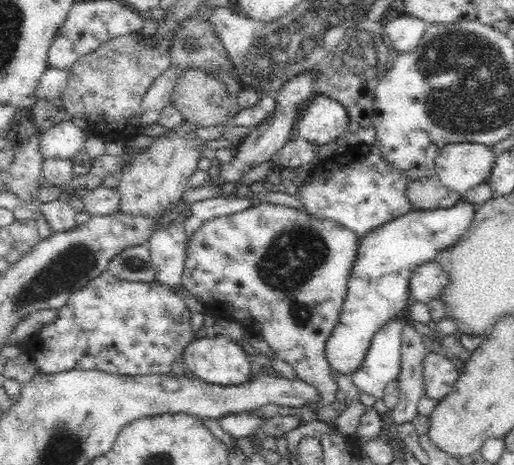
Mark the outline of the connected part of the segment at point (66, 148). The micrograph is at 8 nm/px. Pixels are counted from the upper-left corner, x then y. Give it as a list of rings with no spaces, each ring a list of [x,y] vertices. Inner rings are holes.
[[[71,121],[60,122],[42,134],[40,153],[45,158],[71,160],[85,147],[84,132]]]

